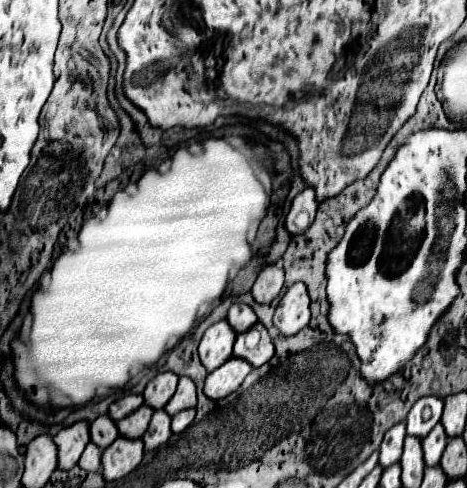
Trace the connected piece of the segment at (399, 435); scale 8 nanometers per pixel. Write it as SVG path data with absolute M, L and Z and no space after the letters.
M396 423L392 429L386 431L384 441L380 445L380 465L386 469L400 461L402 455L402 443L406 437L406 423Z

